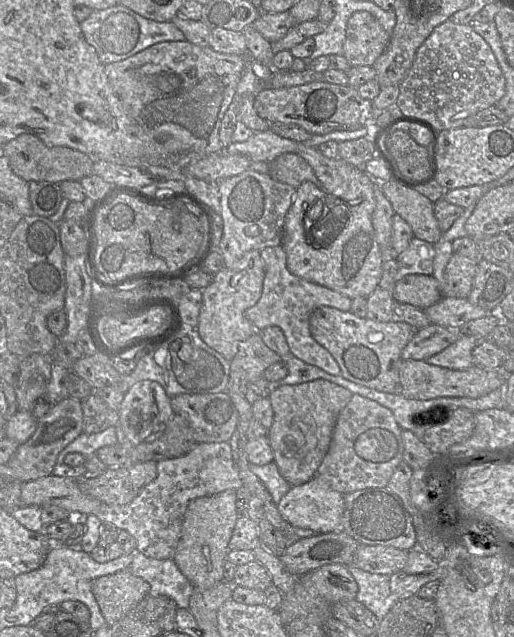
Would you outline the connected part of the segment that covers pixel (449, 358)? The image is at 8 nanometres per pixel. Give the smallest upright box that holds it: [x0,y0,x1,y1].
[425,335,483,370]

